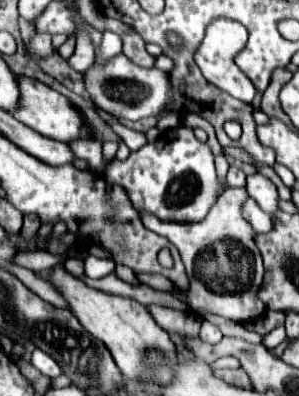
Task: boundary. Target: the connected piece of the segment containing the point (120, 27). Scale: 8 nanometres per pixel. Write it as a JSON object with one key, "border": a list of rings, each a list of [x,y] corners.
{"border":[[[106,21],[106,29],[120,35],[120,39],[124,43],[122,51],[132,63],[136,63],[140,67],[154,67],[154,57],[148,55],[142,37],[134,29],[128,29],[122,21]]]}

